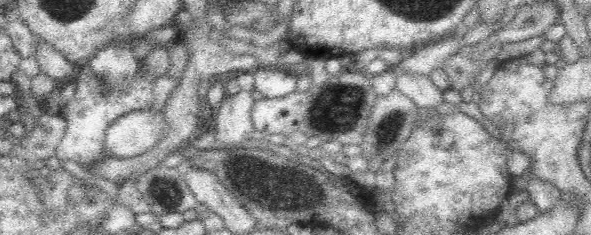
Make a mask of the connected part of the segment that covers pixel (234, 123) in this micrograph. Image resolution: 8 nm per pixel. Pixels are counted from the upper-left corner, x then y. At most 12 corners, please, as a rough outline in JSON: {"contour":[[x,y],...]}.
{"contour":[[248,91],[226,95],[210,119],[212,146],[252,145]]}

